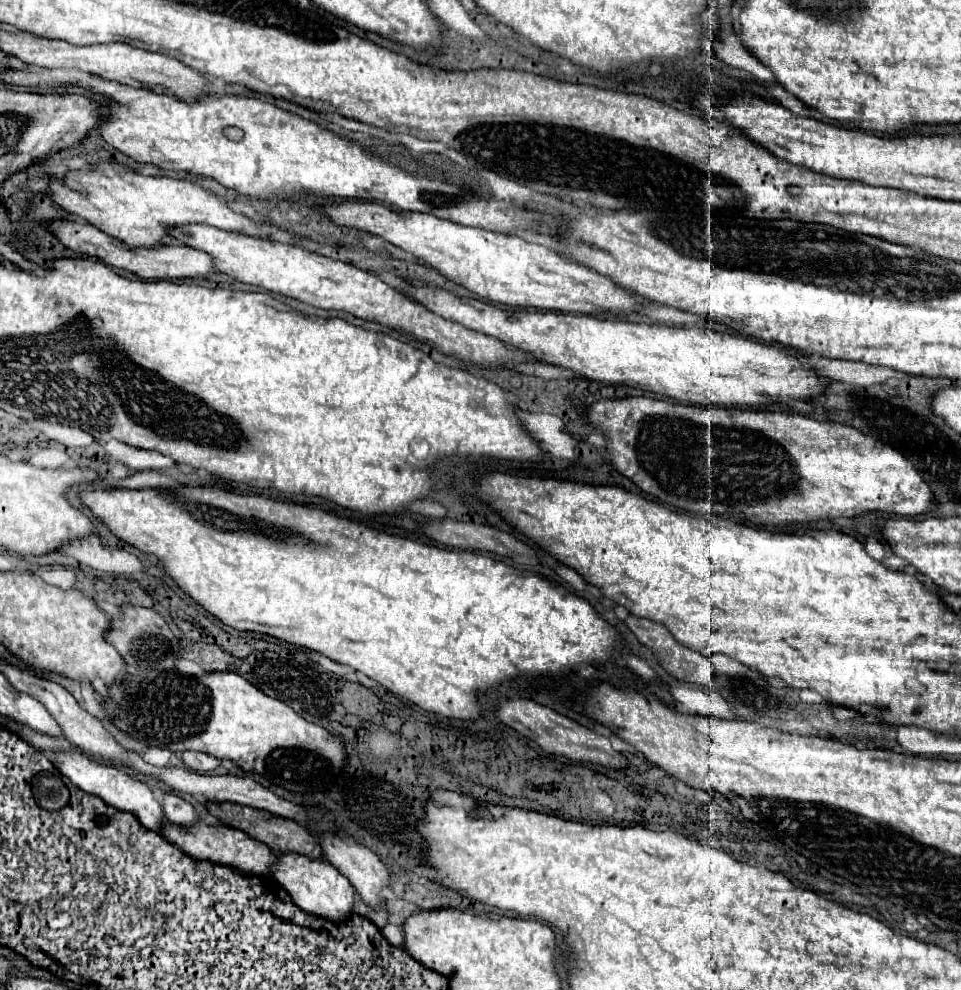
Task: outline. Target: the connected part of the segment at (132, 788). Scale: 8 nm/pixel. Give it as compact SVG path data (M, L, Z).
M69 752L69 754L57 754L57 768L59 772L63 772L77 788L81 788L87 794L95 794L99 796L103 802L107 802L109 806L123 810L123 812L131 812L135 814L135 818L149 830L161 830L165 824L163 818L163 806L161 802L153 796L153 792L141 784L137 778L121 772L119 768L111 766L111 764L101 764L101 762L93 762L89 760L85 754L79 752Z

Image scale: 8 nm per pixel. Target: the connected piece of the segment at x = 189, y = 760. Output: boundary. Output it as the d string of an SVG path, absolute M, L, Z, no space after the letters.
M193 750L191 752L183 752L181 758L187 764L187 768L191 768L195 772L211 772L211 770L215 770L221 764L219 758L209 756L205 752L193 752Z

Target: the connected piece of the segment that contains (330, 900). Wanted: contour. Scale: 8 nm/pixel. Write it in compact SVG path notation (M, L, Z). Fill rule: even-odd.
M281 854L273 870L275 870L273 876L277 878L277 882L291 894L293 902L301 906L301 910L321 918L325 916L327 920L333 920L333 922L345 922L353 914L355 888L327 860L311 860L297 854Z

